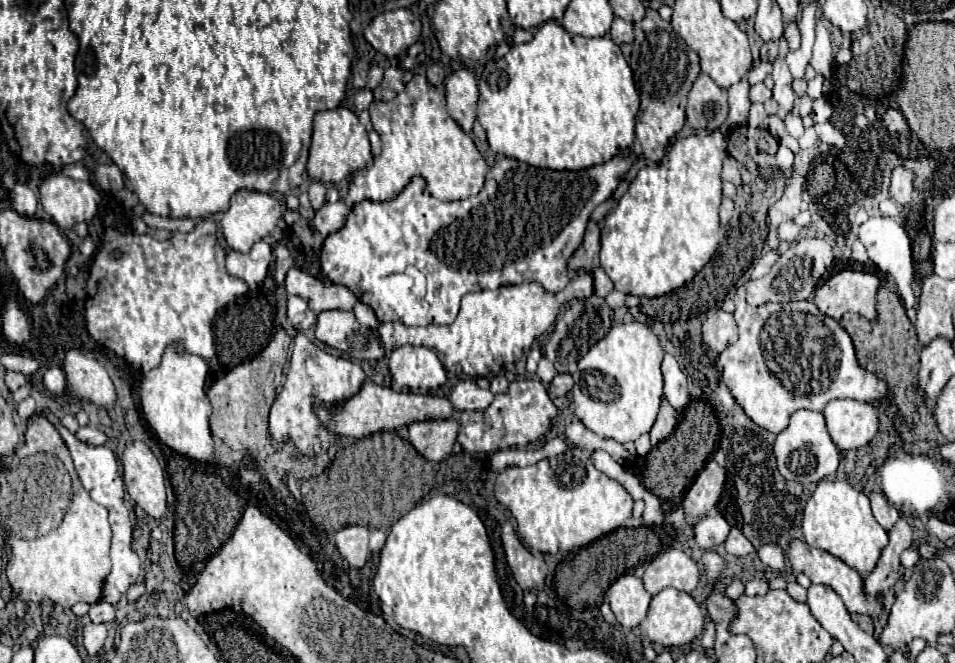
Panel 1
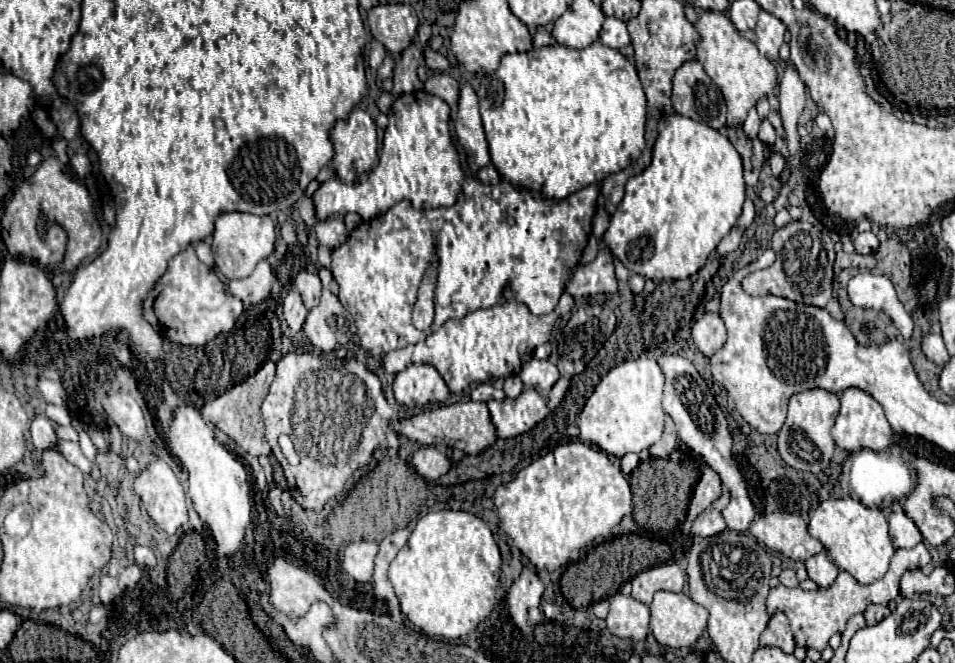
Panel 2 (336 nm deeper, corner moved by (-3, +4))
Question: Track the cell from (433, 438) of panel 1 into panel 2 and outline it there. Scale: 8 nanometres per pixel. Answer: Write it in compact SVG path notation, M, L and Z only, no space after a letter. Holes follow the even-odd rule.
M424 446L424 448L416 450L412 456L412 464L414 464L416 472L420 476L424 476L424 480L428 480L428 482L438 480L440 476L444 476L450 470L448 456L444 452L440 452L440 448L436 448L436 446Z

